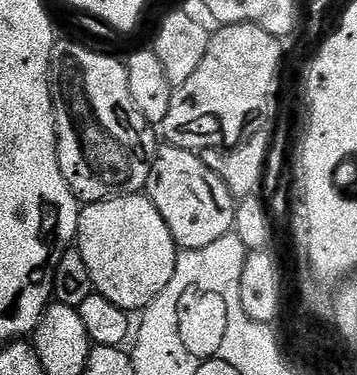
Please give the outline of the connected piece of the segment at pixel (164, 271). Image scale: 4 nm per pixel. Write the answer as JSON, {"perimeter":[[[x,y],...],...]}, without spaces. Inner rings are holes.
{"perimeter":[[[142,193],[85,204],[78,213],[76,249],[92,273],[95,292],[127,313],[141,312],[164,293],[180,254],[164,217]]]}

